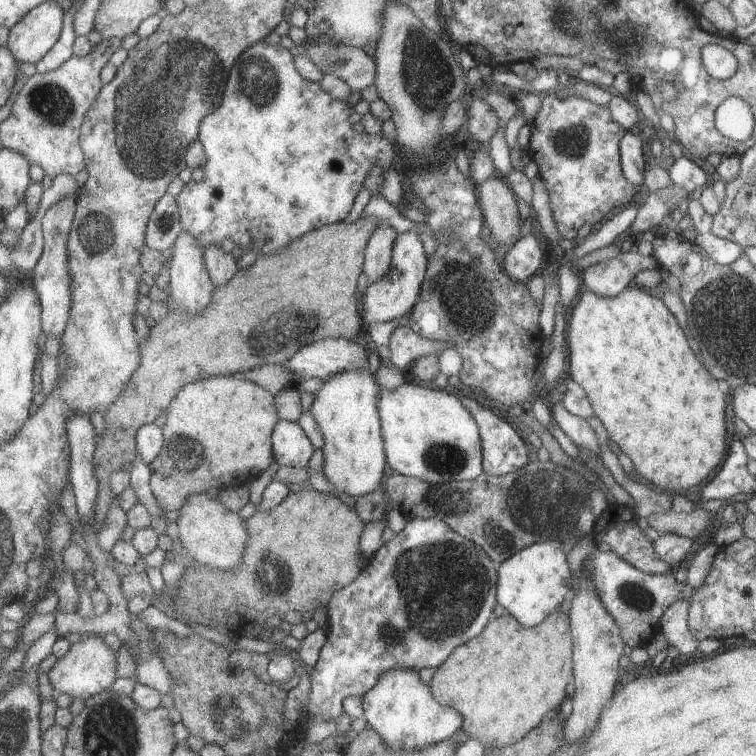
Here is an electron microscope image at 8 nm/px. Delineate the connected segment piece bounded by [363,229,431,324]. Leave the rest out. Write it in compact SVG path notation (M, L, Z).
M407 230L399 234L396 241L394 260L389 274L378 282L369 282L364 296L363 315L367 324L388 322L411 314L423 294L424 283L430 270L430 258L424 238L419 232Z

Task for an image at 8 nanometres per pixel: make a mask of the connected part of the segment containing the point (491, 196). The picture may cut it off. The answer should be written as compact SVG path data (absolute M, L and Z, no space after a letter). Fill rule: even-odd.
M494 176L477 188L491 229L489 239L495 246L505 245L510 250L516 244L514 238L520 234L520 216L514 192L506 186L506 182L494 180Z

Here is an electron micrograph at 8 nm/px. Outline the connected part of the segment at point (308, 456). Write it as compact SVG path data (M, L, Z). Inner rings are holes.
M282 421L276 427L275 451L281 466L306 468L316 454L316 445L300 423Z

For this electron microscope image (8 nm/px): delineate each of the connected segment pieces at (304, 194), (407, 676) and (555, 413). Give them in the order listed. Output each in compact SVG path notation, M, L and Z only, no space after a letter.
M266 40L248 48L240 56L232 70L222 106L218 112L209 114L204 118L204 126L201 126L200 140L205 144L210 160L208 160L208 166L205 168L207 173L205 180L199 182L191 180L186 185L184 192L177 196L181 206L184 232L194 234L202 242L202 246L206 246L206 249L210 248L212 244L222 244L224 240L231 238L244 251L255 251L259 258L272 256L272 254L282 254L288 246L292 246L292 242L300 240L305 234L346 220L347 215L352 214L354 204L356 204L360 192L364 190L364 186L367 186L367 180L376 164L386 169L396 166L396 162L398 162L395 143L386 134L376 136L368 132L360 133L354 128L354 122L352 122L354 112L356 112L356 108L350 102L336 100L332 94L328 94L328 91L324 90L321 82L310 82L308 78L304 78L296 57L290 52L290 49L284 48L280 44L275 46L268 44Z
M396 668L380 678L380 684L365 694L368 726L379 730L380 736L394 752L416 752L428 746L460 736L464 729L464 714L451 706L444 706L432 692L432 685L422 680L419 670Z
M560 401L553 404L550 412L552 412L553 422L566 432L568 438L571 438L576 446L586 446L588 450L598 455L600 452L599 436L588 424L587 419L570 414Z

